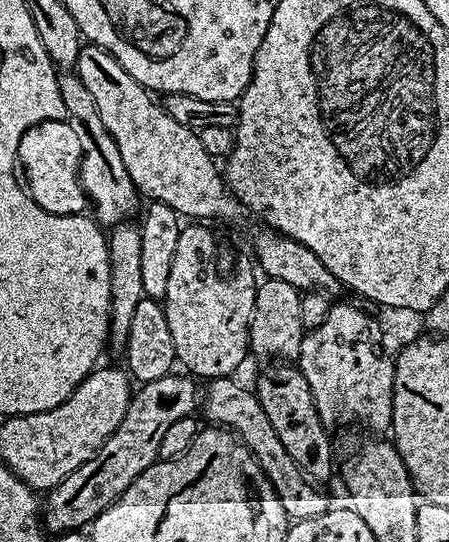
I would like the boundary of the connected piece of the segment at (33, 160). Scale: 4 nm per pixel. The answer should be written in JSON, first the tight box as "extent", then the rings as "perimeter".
{"extent":[16,119,89,215],"perimeter":[[[65,119],[38,122],[26,130],[18,142],[16,160],[27,192],[41,209],[54,215],[80,215],[88,206],[89,200],[79,180],[80,159],[77,133]]]}

